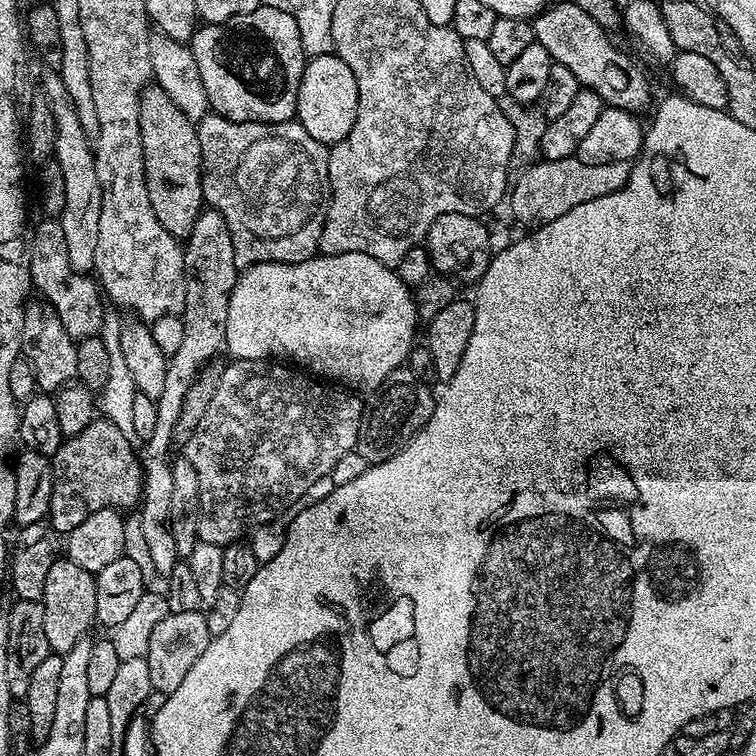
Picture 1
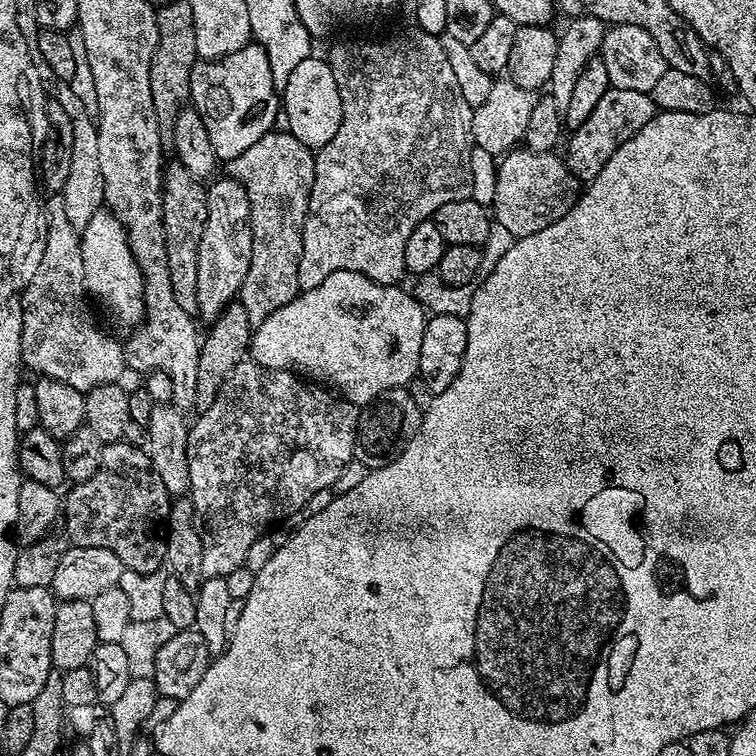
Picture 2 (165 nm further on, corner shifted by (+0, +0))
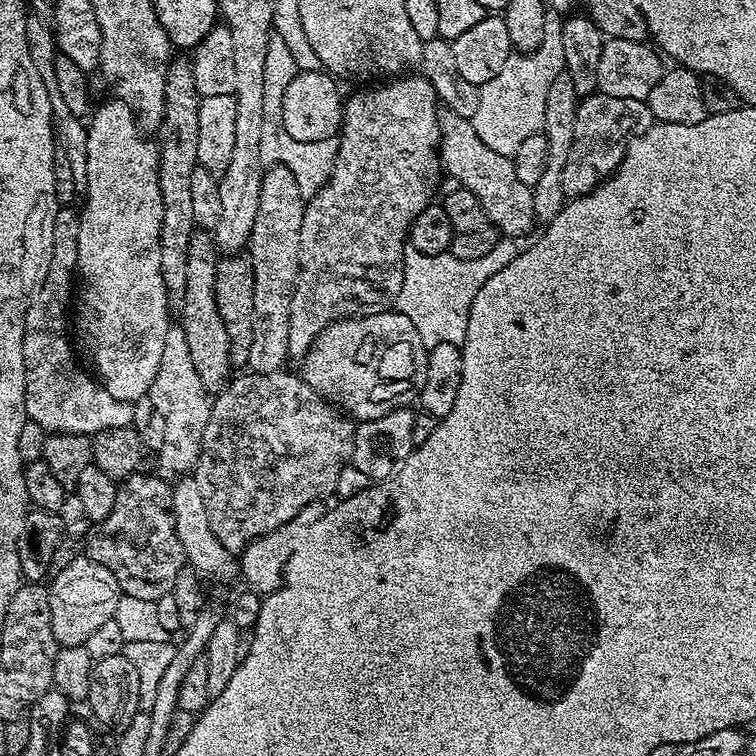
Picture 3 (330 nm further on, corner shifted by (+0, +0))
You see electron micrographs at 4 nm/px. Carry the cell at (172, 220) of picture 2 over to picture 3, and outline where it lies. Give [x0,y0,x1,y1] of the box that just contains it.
[178,230,234,394]

